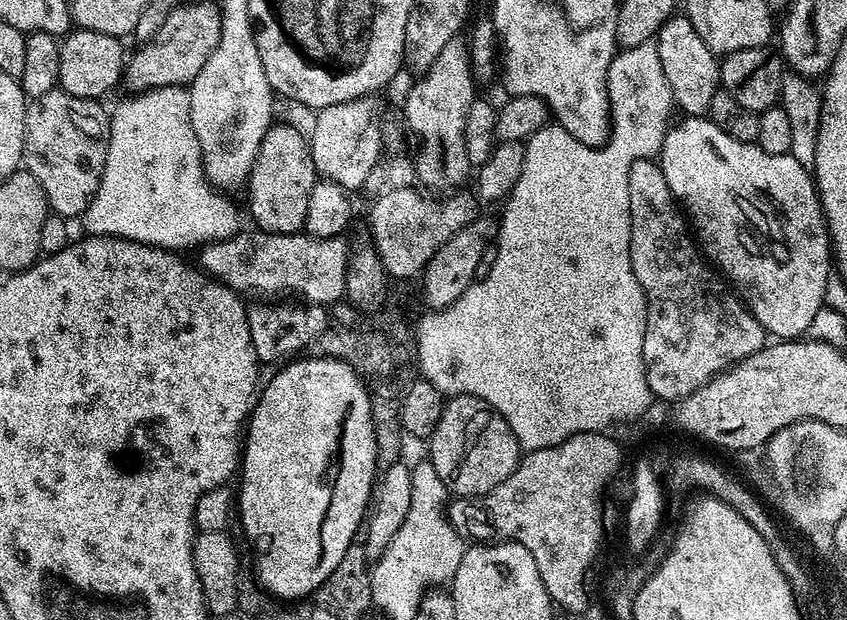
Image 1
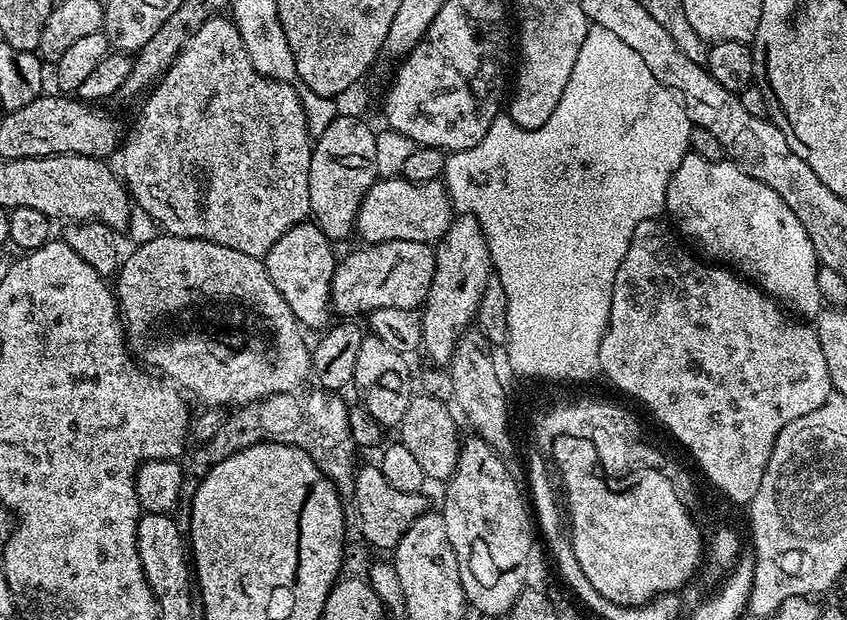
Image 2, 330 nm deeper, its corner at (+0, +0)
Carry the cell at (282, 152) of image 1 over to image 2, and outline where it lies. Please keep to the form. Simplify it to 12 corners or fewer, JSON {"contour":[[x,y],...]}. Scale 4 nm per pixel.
{"contour":[[315,222],[262,257],[305,329],[329,323],[338,256]]}

